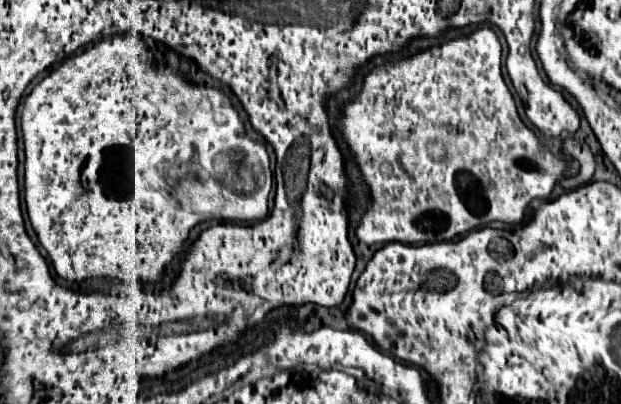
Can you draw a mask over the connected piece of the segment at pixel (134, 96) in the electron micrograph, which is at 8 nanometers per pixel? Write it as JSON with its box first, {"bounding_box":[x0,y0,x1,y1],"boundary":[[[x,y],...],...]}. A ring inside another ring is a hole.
{"bounding_box":[21,37,273,283],"boundary":[[[109,37],[97,43],[95,47],[87,49],[85,53],[67,59],[61,67],[57,67],[51,75],[47,75],[25,99],[25,109],[21,113],[21,127],[25,149],[25,203],[28,216],[33,229],[37,231],[41,245],[47,249],[51,257],[55,271],[63,279],[83,281],[89,277],[113,277],[125,283],[135,283],[135,281],[153,283],[161,277],[161,271],[165,269],[165,265],[177,253],[181,253],[181,245],[187,239],[193,225],[211,217],[225,219],[225,221],[257,221],[267,215],[267,195],[271,191],[271,177],[273,177],[269,169],[269,155],[265,147],[253,139],[249,139],[249,153],[247,153],[247,133],[229,97],[221,93],[219,89],[193,87],[171,69],[157,67],[153,59],[149,57],[145,43],[139,41],[137,37]],[[193,165],[201,167],[217,183],[221,199],[223,199],[217,213],[205,213],[201,205],[197,207],[197,205],[187,203],[187,187],[181,187],[181,175],[185,179],[185,175],[189,175]]]}

